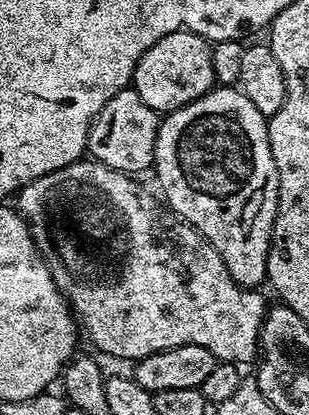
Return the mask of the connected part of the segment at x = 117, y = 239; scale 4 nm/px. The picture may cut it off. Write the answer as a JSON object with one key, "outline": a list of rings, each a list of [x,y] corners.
{"outline":[[[83,157],[77,163],[64,165],[64,169],[56,169],[44,177],[32,181],[16,195],[16,200],[18,199],[16,210],[30,227],[30,235],[38,244],[38,250],[42,252],[43,259],[49,263],[56,285],[62,290],[62,294],[66,296],[75,316],[80,320],[80,327],[84,335],[84,330],[86,330],[87,337],[104,354],[114,354],[118,359],[130,359],[129,361],[143,359],[152,353],[176,349],[180,345],[204,345],[204,349],[208,349],[208,353],[212,353],[223,363],[245,365],[245,363],[251,362],[250,364],[253,364],[260,351],[262,322],[266,319],[268,310],[268,302],[266,303],[265,297],[261,295],[263,292],[236,285],[236,281],[232,281],[232,273],[228,273],[220,253],[216,253],[216,249],[210,242],[203,239],[195,227],[190,226],[173,211],[167,209],[157,194],[154,196],[152,192],[145,191],[134,179],[137,178],[133,174],[108,169],[108,165],[90,157]]]}

